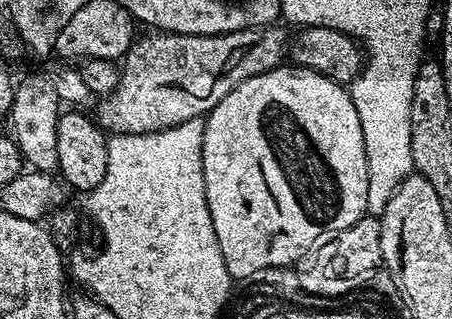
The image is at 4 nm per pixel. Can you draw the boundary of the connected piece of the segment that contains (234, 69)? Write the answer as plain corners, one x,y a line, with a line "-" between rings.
278,23
265,24
262,28
242,28
240,32
226,32
216,36
156,31
151,34
155,36
138,39
121,61
119,85
94,105
93,112
99,127
111,134
145,134
206,117
213,106
217,106
217,102
221,102
229,90
245,82
245,78
265,74
284,63
289,52
289,35
286,27
279,27

